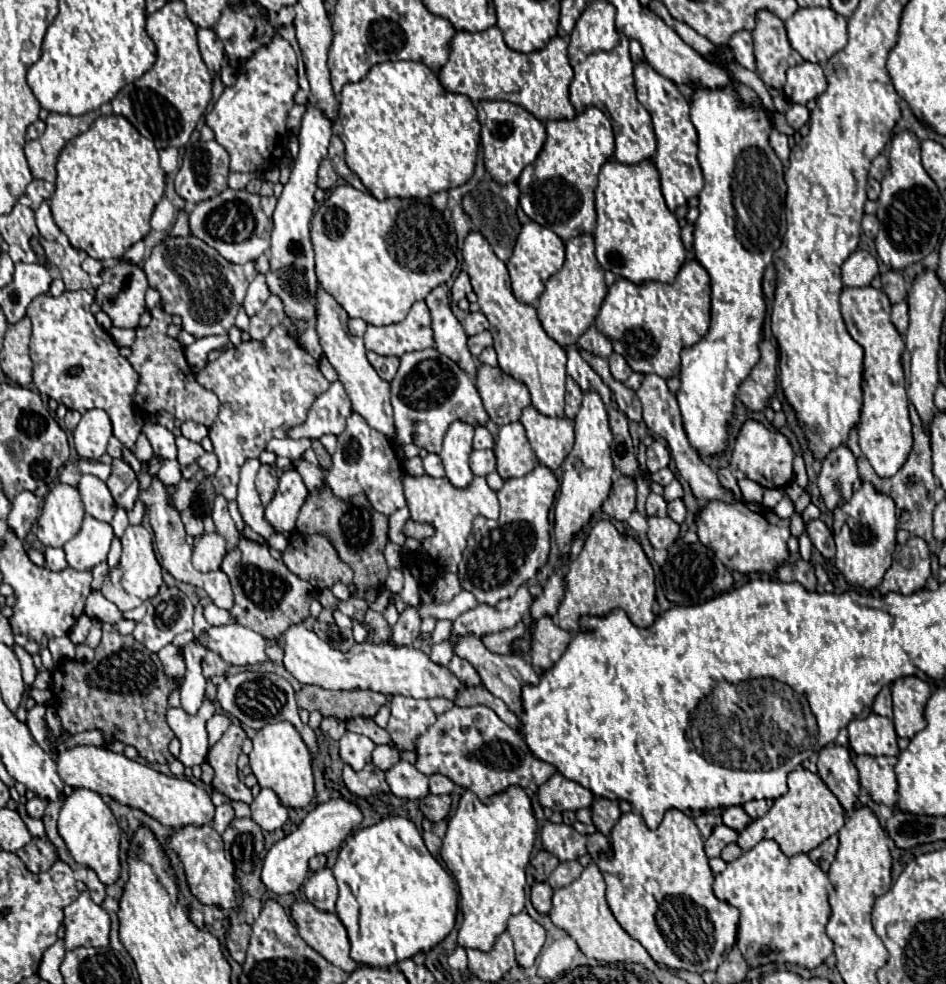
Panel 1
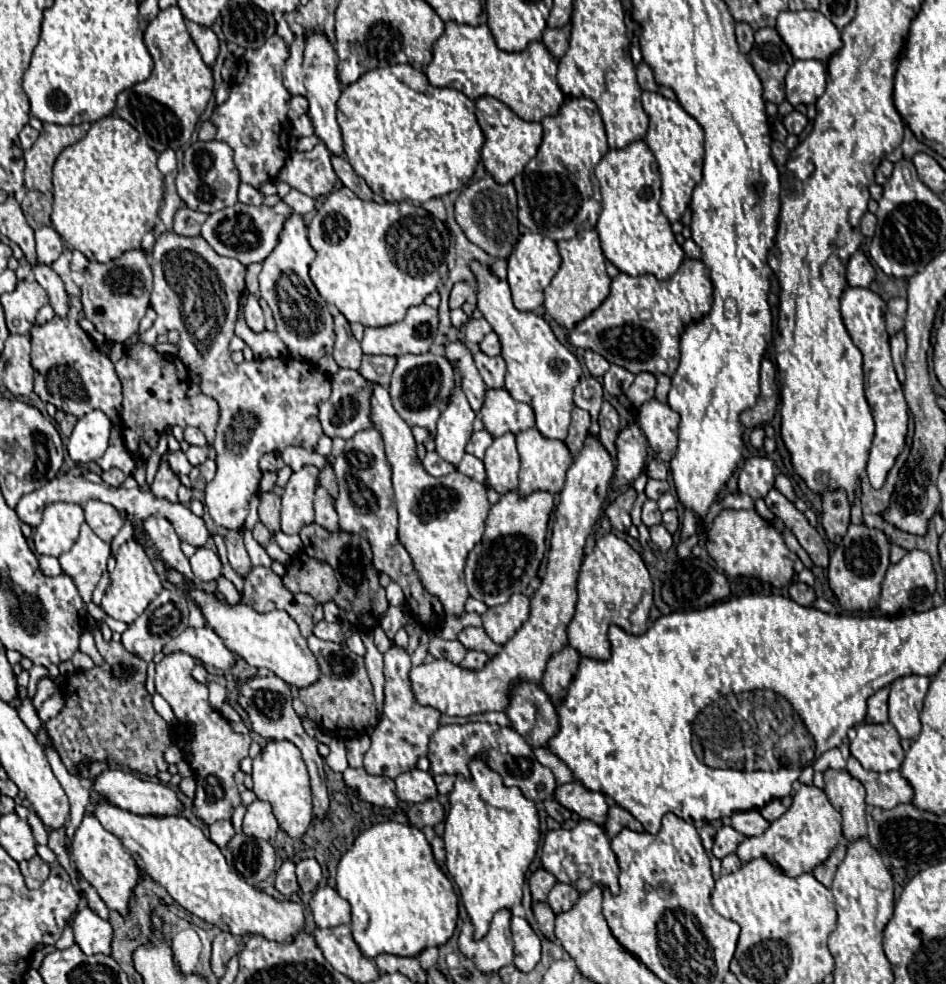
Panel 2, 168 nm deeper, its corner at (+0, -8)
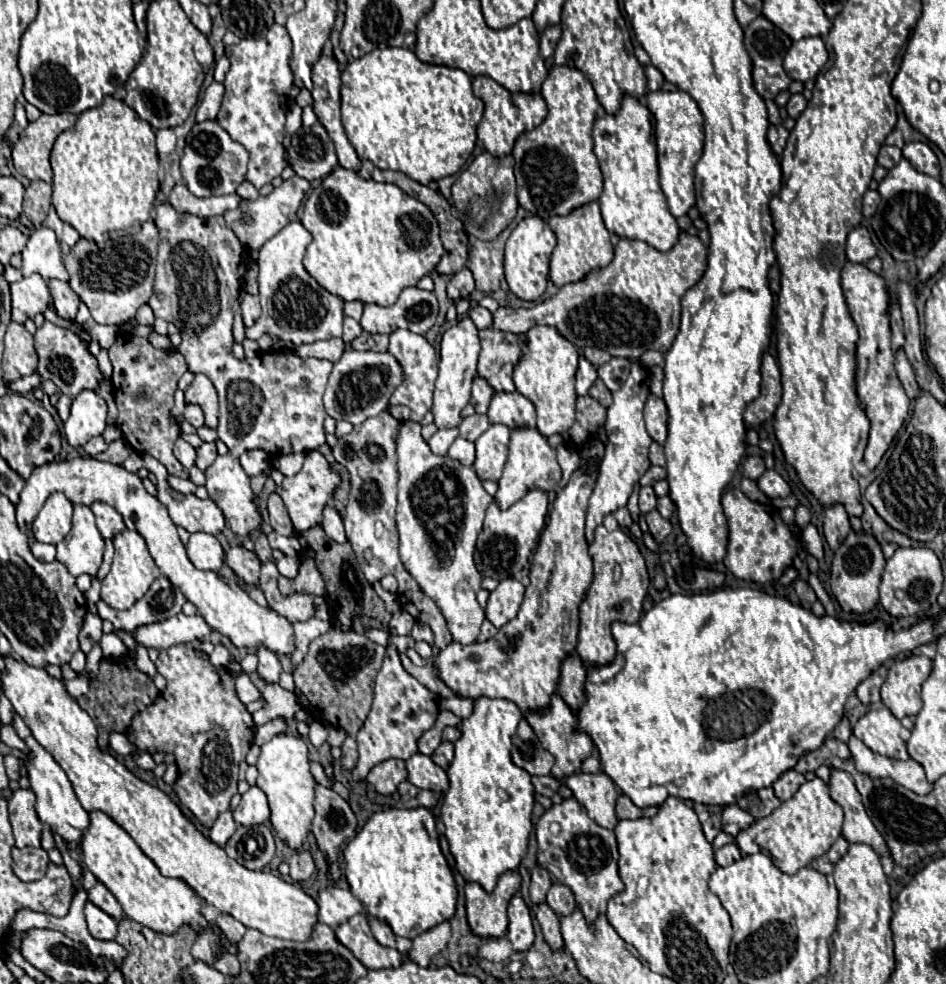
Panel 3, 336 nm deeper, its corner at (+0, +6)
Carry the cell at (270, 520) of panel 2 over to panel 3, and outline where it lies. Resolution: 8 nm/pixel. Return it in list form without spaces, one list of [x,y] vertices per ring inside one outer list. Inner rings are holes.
[[[273,492],[267,498],[267,510],[269,510],[269,524],[277,534],[283,534],[283,536],[293,536],[295,534],[293,524],[291,524],[289,514],[287,514],[287,508],[285,508],[279,494]]]

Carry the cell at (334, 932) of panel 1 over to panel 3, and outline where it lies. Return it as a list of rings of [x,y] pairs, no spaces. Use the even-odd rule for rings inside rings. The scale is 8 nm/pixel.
[[[361,912],[353,918],[349,918],[345,924],[339,924],[337,928],[333,928],[337,940],[349,948],[353,952],[353,956],[367,968],[395,968],[401,962],[404,962],[408,956],[399,954],[398,950],[393,948],[385,948],[381,946],[369,928],[367,916]]]

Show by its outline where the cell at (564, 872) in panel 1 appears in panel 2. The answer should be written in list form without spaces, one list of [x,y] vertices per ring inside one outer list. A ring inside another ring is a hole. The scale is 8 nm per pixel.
[[[557,882],[557,884],[553,886],[553,890],[549,892],[547,904],[551,906],[551,910],[553,910],[555,914],[561,914],[561,912],[571,910],[573,904],[577,902],[577,898],[579,898],[579,892],[575,890],[575,886]]]

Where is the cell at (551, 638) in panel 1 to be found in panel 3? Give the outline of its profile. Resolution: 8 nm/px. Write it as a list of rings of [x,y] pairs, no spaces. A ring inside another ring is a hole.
[[[569,654],[563,660],[561,678],[559,678],[559,684],[557,684],[557,694],[567,702],[567,706],[571,706],[573,712],[585,700],[585,694],[583,694],[585,674],[587,674],[587,666],[581,662],[581,658],[577,654]]]

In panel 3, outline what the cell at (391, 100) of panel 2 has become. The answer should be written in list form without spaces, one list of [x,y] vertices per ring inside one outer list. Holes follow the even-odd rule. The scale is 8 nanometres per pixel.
[[[383,48],[383,50],[373,50],[369,54],[365,54],[363,58],[357,58],[357,60],[351,60],[345,70],[343,70],[343,76],[341,76],[343,84],[341,84],[341,112],[343,112],[343,128],[347,132],[347,138],[349,142],[353,144],[357,156],[361,160],[371,160],[377,168],[381,170],[399,170],[403,174],[407,174],[409,178],[413,178],[415,182],[419,184],[429,184],[433,180],[441,180],[445,176],[451,176],[451,174],[457,174],[461,170],[461,166],[469,160],[473,148],[475,148],[475,140],[477,140],[477,124],[481,122],[483,118],[483,102],[473,94],[473,88],[471,88],[471,78],[463,72],[463,70],[457,70],[457,68],[449,68],[449,66],[433,66],[433,64],[425,64],[421,62],[413,50],[409,48]]]

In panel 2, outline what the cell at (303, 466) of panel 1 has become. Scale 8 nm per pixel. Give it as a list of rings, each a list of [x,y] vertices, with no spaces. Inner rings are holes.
[[[323,486],[317,488],[315,522],[329,532],[339,532],[339,518],[337,518],[337,512],[333,508],[333,498],[329,496],[329,492]]]

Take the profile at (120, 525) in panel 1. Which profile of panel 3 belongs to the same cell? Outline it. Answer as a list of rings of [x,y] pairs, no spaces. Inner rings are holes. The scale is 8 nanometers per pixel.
[[[94,578],[92,581],[92,587],[89,589],[88,592],[84,594],[88,606],[96,605],[97,602],[100,600],[101,586],[102,581]]]

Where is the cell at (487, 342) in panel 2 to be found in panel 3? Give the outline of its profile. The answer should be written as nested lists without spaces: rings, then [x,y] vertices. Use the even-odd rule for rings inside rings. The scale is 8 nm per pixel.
[[[681,232],[679,242],[669,252],[659,252],[653,246],[639,240],[621,238],[619,244],[615,246],[615,258],[611,260],[609,266],[605,266],[603,270],[591,272],[585,280],[559,288],[557,296],[529,310],[499,308],[493,314],[493,328],[521,334],[535,324],[547,324],[547,326],[555,326],[577,348],[595,346],[609,352],[611,356],[621,356],[629,360],[637,360],[647,350],[657,350],[661,354],[667,354],[679,332],[681,298],[689,288],[693,288],[701,280],[701,276],[705,274],[705,268],[707,268],[707,248],[697,236],[689,236],[687,232]]]

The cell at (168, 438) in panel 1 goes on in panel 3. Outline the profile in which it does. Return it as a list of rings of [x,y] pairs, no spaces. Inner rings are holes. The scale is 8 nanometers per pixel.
[[[177,438],[175,446],[173,446],[173,454],[185,468],[195,466],[195,448],[189,442],[185,442],[183,438]]]

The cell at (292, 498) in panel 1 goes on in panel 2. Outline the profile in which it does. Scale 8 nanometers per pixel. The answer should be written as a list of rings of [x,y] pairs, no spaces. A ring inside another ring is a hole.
[[[303,466],[299,472],[293,472],[285,490],[283,490],[283,508],[281,508],[281,530],[285,534],[297,534],[303,526],[313,524],[313,498],[319,470],[315,466]]]

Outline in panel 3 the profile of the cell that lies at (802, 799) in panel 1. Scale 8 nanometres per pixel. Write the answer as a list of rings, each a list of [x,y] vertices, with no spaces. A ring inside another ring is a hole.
[[[813,778],[811,782],[805,782],[791,800],[785,800],[771,816],[755,820],[749,828],[741,830],[735,842],[743,854],[755,854],[761,850],[769,852],[779,870],[795,874],[833,846],[833,842],[841,836],[841,824],[843,808],[829,796],[829,786],[821,778]]]

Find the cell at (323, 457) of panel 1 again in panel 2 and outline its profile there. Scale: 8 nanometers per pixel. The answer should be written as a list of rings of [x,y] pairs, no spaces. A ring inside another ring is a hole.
[[[327,466],[327,468],[321,470],[321,474],[319,474],[319,484],[321,484],[323,488],[327,488],[329,494],[333,496],[333,499],[336,499],[338,495],[338,485],[337,480],[335,480],[335,472],[333,472],[331,466]]]

